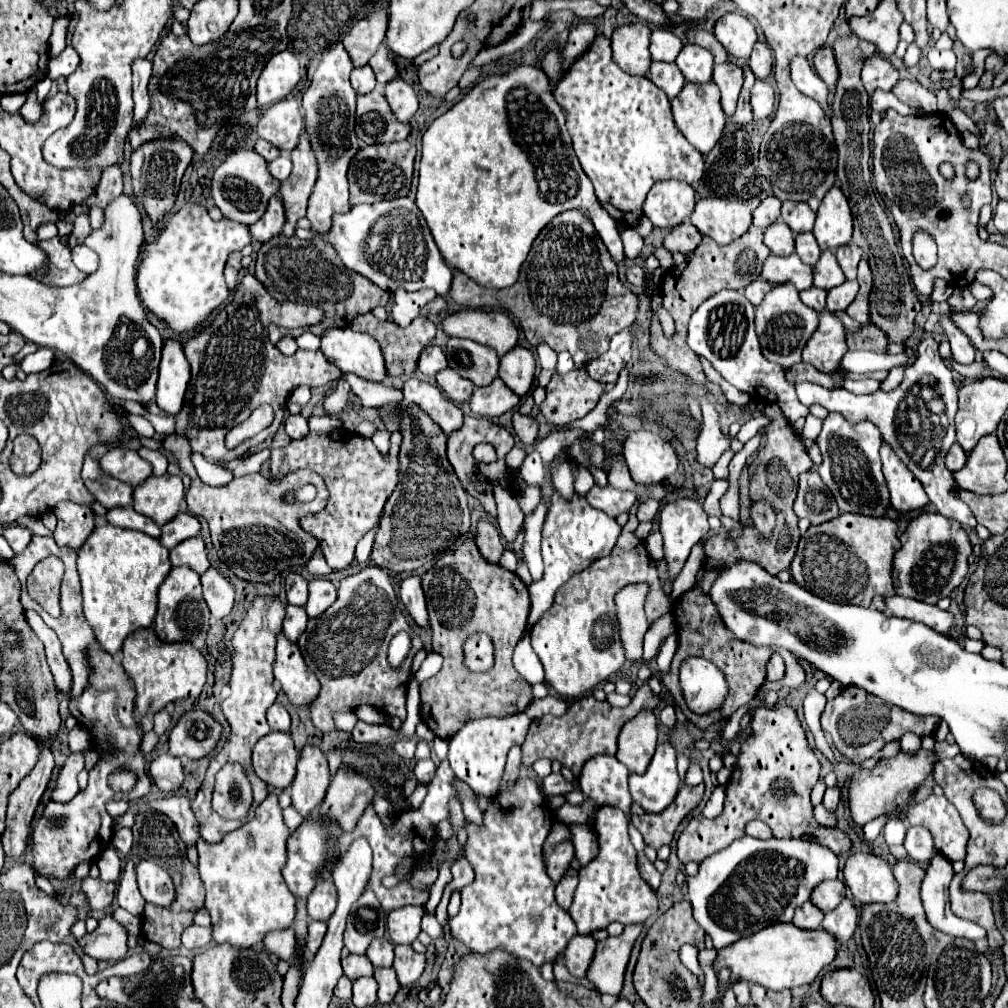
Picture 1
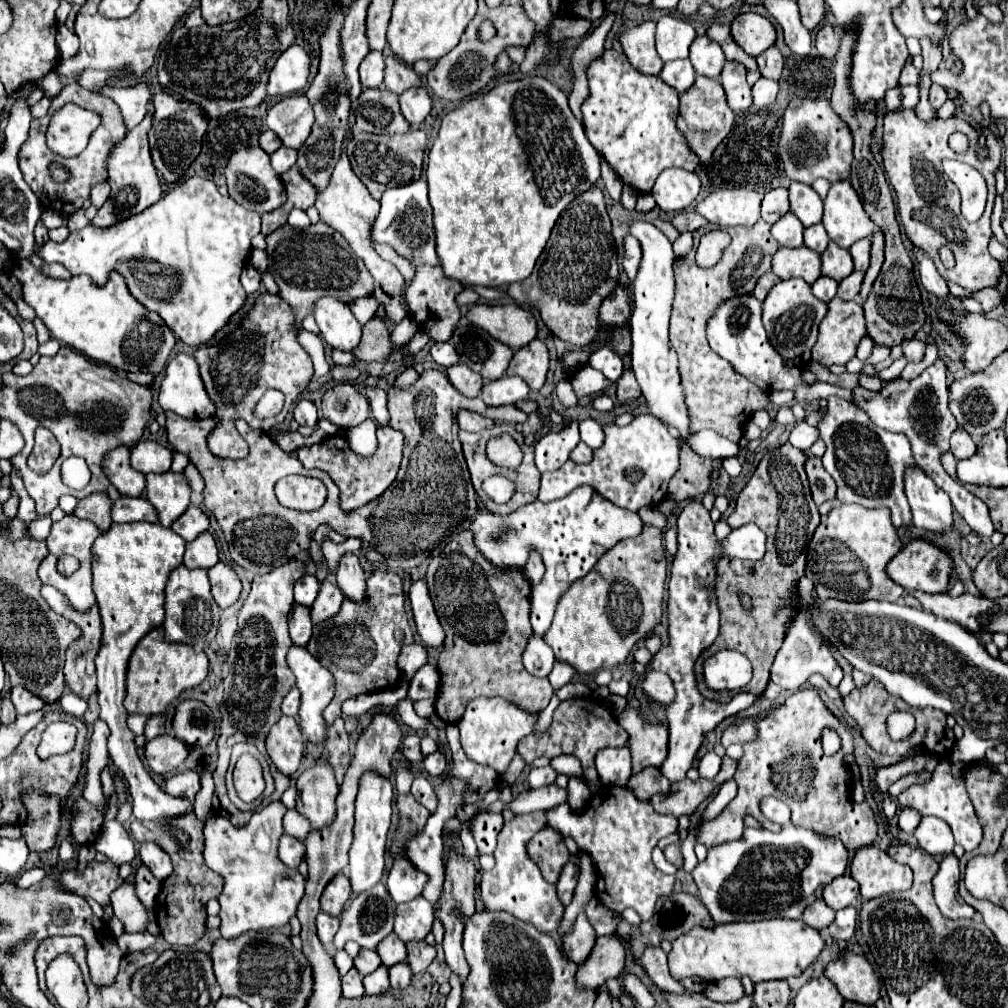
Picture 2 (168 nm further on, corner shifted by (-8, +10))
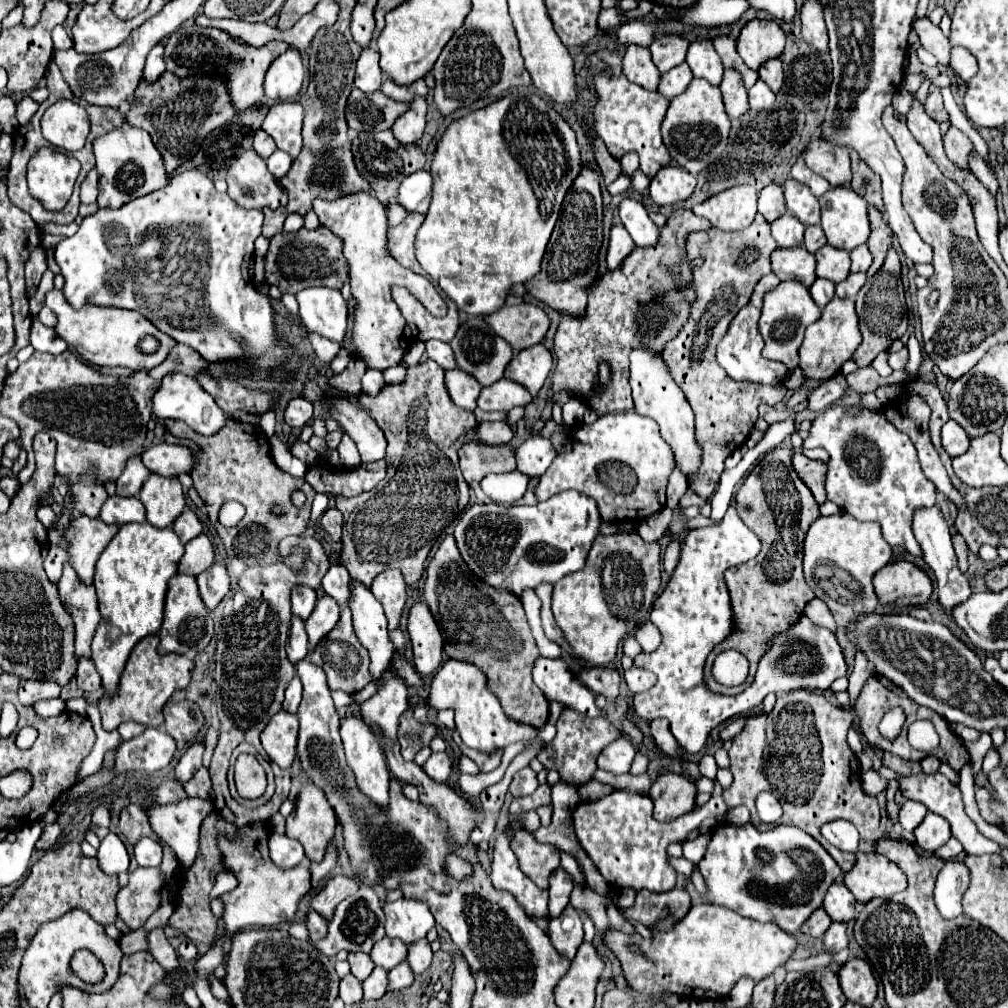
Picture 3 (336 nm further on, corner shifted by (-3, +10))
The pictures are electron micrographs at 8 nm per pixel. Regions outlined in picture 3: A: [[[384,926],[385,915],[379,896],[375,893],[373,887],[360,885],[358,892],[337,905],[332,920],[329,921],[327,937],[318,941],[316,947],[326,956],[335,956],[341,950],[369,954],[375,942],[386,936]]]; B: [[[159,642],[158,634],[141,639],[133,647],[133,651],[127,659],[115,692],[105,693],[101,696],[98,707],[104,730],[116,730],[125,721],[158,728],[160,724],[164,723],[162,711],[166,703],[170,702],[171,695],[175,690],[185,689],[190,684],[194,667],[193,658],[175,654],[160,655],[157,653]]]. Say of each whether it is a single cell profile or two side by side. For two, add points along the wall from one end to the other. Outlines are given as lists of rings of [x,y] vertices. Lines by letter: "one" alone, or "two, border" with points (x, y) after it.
A: one
B: one

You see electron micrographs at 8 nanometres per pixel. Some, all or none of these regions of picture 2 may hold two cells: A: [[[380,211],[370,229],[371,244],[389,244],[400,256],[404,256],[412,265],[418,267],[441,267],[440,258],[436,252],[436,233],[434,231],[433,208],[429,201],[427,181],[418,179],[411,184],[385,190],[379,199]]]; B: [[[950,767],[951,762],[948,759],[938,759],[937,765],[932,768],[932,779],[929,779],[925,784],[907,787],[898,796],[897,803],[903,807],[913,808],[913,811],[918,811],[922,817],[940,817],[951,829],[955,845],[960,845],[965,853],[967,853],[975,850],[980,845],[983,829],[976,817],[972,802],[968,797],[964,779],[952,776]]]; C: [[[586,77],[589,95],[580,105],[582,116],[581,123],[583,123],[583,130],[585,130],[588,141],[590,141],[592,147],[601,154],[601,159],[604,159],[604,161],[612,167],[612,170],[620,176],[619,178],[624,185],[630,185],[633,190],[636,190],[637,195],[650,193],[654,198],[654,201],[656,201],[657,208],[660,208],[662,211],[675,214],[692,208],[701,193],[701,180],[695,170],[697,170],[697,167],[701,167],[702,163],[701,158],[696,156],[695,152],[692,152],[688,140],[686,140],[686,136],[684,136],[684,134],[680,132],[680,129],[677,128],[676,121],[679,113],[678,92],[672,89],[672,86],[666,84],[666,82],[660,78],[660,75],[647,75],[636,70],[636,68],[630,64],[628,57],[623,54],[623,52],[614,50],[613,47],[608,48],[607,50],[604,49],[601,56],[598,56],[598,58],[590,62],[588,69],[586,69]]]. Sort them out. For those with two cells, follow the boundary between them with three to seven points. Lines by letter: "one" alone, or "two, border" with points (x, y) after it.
A: one
B: one
C: two, border (694, 171), (682, 167), (668, 167), (657, 176), (649, 192)

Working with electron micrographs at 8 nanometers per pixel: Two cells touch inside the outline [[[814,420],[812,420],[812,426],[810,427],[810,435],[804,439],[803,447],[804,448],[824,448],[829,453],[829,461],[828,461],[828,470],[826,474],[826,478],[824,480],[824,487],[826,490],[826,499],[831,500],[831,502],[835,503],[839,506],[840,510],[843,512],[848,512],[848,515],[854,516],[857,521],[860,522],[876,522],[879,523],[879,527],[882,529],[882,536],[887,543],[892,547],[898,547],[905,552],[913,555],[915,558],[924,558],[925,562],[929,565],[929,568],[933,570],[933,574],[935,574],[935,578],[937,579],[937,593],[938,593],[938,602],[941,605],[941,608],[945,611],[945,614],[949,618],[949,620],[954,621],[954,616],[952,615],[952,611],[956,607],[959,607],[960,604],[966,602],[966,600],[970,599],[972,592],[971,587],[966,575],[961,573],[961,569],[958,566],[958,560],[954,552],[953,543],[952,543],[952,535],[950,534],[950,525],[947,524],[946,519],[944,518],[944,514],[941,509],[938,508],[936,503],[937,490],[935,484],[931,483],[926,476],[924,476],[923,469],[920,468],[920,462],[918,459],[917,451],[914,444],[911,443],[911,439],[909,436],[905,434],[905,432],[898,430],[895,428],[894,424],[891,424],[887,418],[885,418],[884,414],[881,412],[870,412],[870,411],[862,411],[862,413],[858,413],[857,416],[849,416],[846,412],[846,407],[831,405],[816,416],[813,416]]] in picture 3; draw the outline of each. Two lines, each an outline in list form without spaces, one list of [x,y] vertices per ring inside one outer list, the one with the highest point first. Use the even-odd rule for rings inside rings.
[[[831,405],[813,417],[810,435],[804,439],[803,447],[824,448],[829,453],[824,480],[826,499],[839,506],[841,511],[854,516],[857,521],[879,523],[882,536],[890,546],[898,547],[915,558],[924,558],[923,549],[914,536],[912,522],[915,511],[935,505],[937,490],[935,484],[924,476],[916,448],[909,436],[895,428],[881,412],[862,411],[857,416],[849,416],[846,407]]]
[[[937,505],[932,507],[920,508],[915,511],[912,529],[914,536],[921,545],[924,554],[924,560],[933,570],[937,579],[938,602],[949,620],[954,621],[952,611],[960,604],[970,599],[972,592],[966,575],[961,573],[958,566],[958,560],[954,552],[952,535],[950,534],[950,525],[947,524],[944,514]]]

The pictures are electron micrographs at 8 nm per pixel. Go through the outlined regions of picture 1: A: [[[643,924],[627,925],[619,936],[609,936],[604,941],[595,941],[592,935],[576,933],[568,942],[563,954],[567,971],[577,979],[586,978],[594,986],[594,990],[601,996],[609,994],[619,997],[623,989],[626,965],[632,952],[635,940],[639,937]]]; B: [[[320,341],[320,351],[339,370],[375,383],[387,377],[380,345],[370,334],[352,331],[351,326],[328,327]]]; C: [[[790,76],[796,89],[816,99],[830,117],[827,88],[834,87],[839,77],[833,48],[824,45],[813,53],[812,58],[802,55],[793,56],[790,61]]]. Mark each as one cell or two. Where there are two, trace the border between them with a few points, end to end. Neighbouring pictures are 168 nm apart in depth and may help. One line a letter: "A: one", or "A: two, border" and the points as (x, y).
A: two, border (597, 941), (591, 959), (585, 977)
B: one
C: two, border (810, 58), (812, 68), (827, 87)

